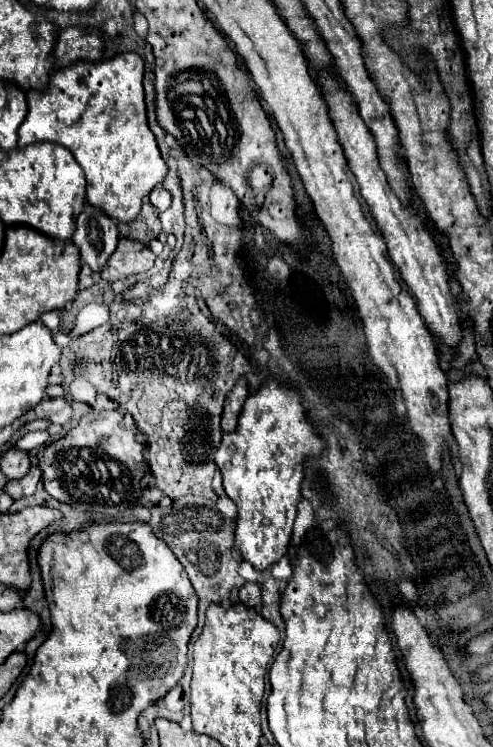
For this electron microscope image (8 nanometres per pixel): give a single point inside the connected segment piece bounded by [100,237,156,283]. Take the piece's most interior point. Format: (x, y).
(131, 258)

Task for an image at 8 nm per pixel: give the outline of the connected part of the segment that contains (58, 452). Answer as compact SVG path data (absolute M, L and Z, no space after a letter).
M118 411L88 413L66 437L50 443L38 455L44 489L60 503L84 503L90 511L106 511L114 507L128 509L138 503L142 491L140 479L146 473L142 451L144 445L136 441L136 429L124 427Z

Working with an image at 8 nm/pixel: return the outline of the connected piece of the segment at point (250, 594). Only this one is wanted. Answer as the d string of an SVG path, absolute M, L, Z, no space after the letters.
M246 582L239 590L239 599L245 606L254 607L258 599L260 601L261 588L255 582Z

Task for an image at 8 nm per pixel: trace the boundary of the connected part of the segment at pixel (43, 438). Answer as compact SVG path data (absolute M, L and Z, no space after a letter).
M34 431L34 433L28 433L26 437L22 437L16 447L22 449L22 451L30 451L30 449L42 449L44 443L50 439L50 435L46 431Z

